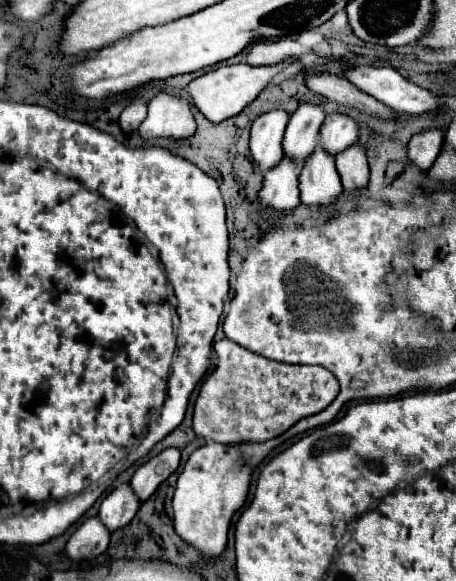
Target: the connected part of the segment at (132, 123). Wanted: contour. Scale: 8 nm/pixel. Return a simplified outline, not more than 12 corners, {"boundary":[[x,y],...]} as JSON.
{"boundary":[[133,102],[119,116],[123,132],[131,134],[147,116],[143,102]]}

